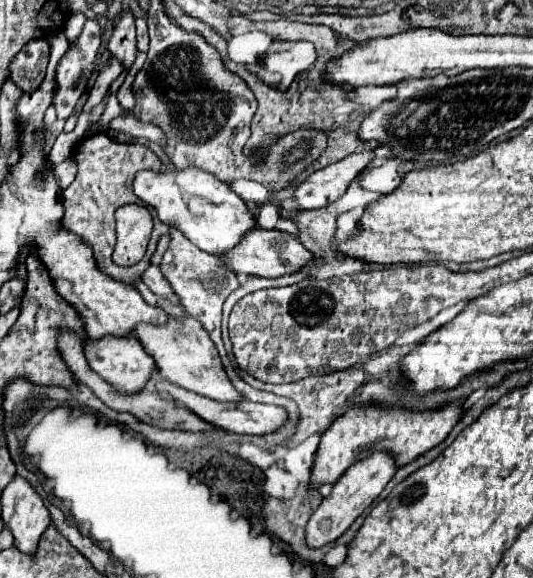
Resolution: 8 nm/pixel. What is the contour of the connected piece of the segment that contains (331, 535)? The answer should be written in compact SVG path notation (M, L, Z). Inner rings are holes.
M374 452L370 458L360 460L354 466L350 466L334 484L332 492L326 498L322 498L322 504L310 516L306 524L306 546L322 548L334 542L338 536L342 536L348 530L348 526L378 498L378 494L386 488L394 472L396 472L394 458L388 452Z

